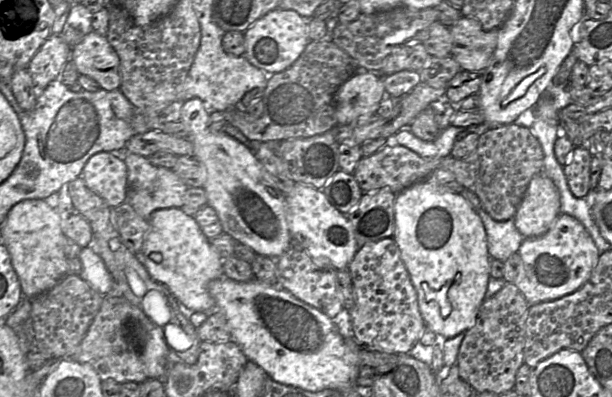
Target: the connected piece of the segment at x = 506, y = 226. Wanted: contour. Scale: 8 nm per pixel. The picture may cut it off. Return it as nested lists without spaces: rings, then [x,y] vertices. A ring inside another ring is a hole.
[[[479,209],[477,213],[487,234],[487,248],[491,258],[504,262],[518,252],[525,237],[518,231],[513,219],[496,221],[484,209]]]

